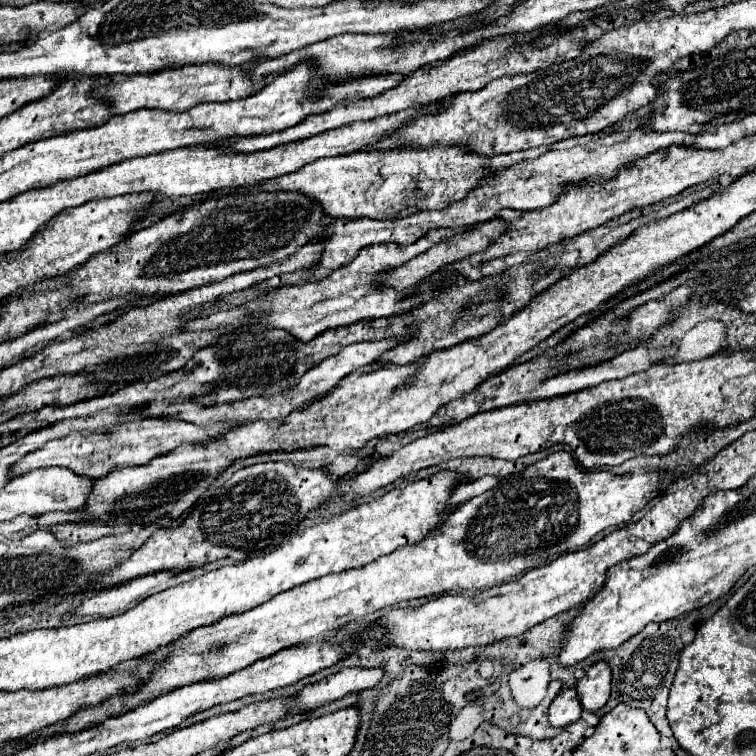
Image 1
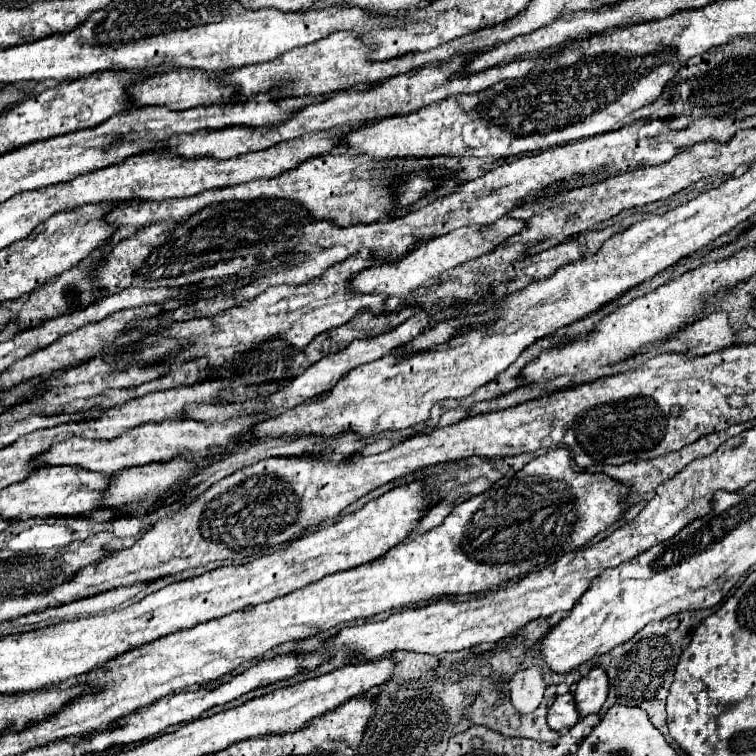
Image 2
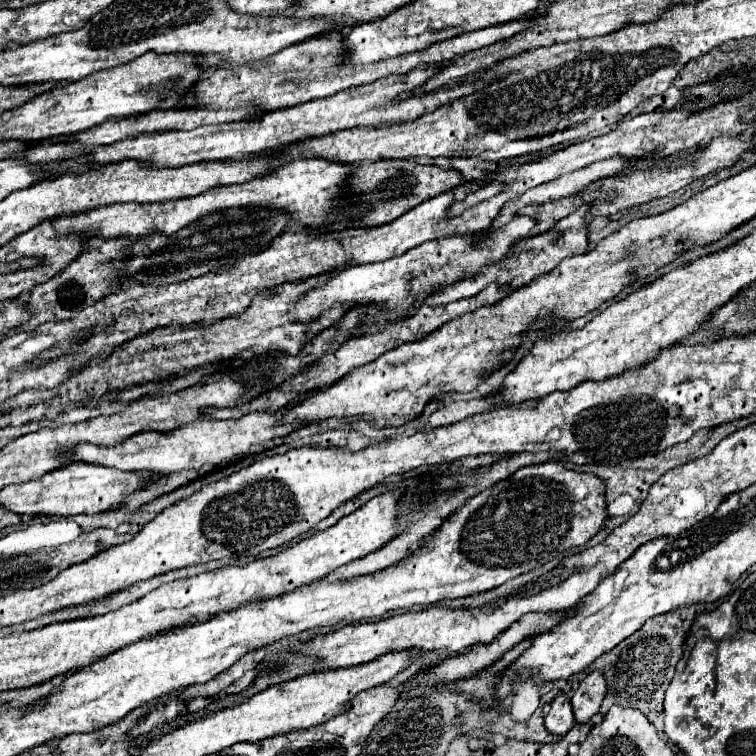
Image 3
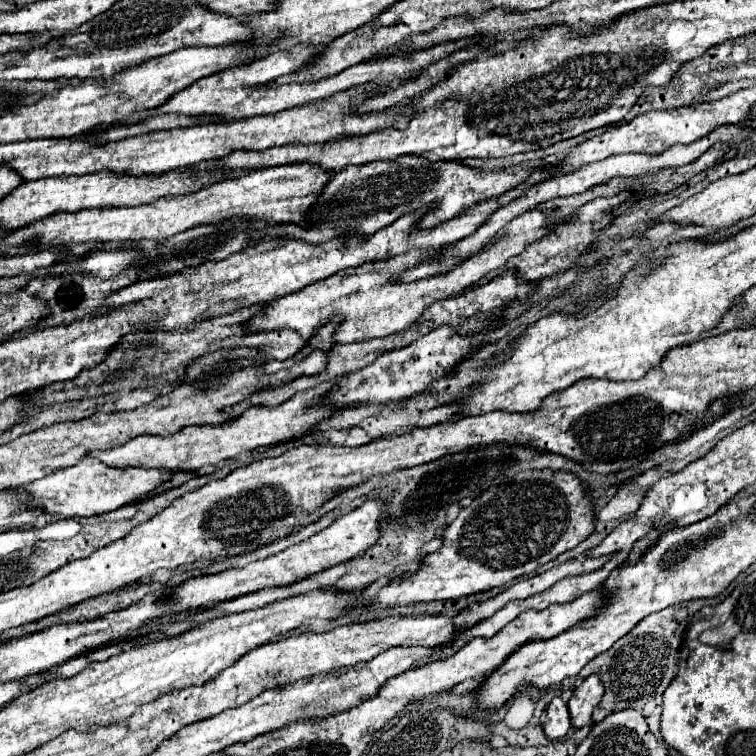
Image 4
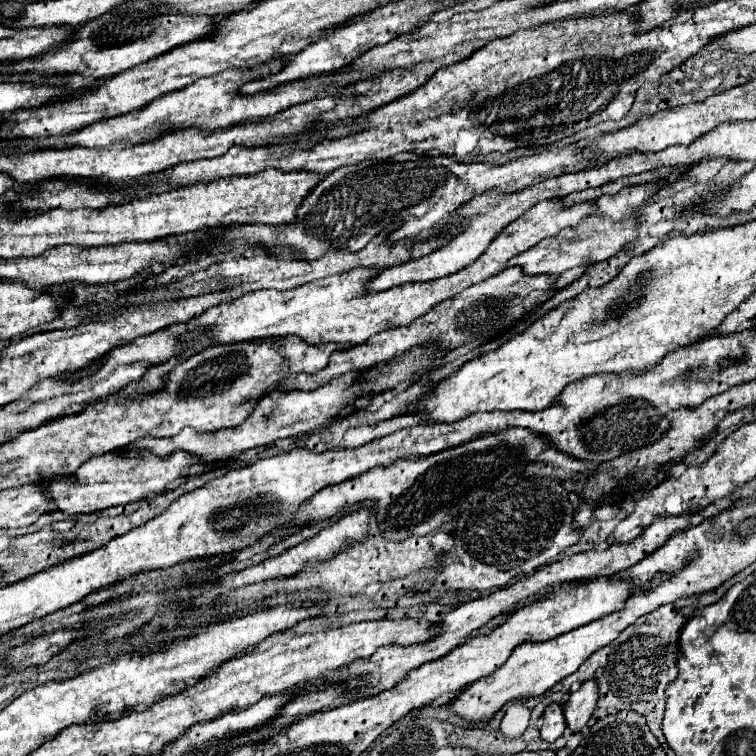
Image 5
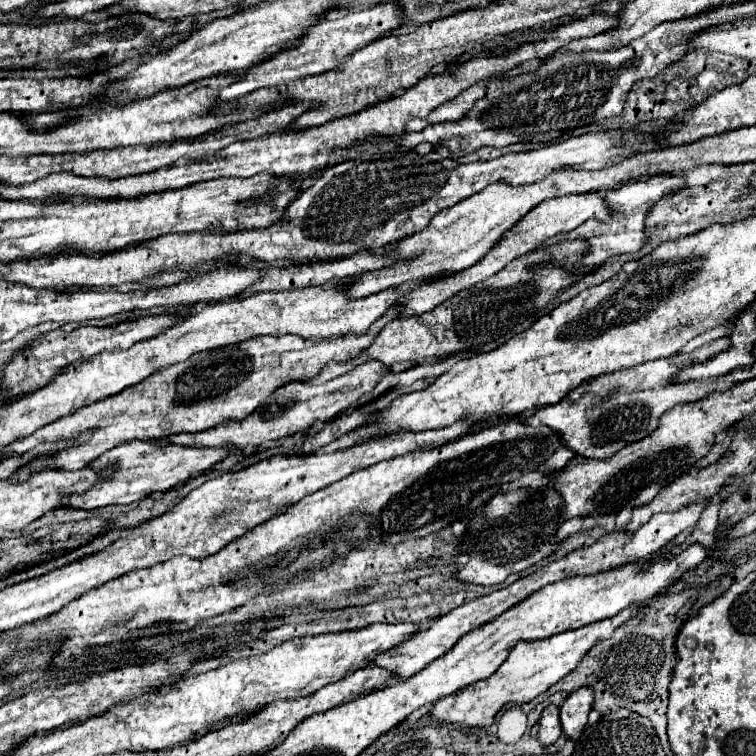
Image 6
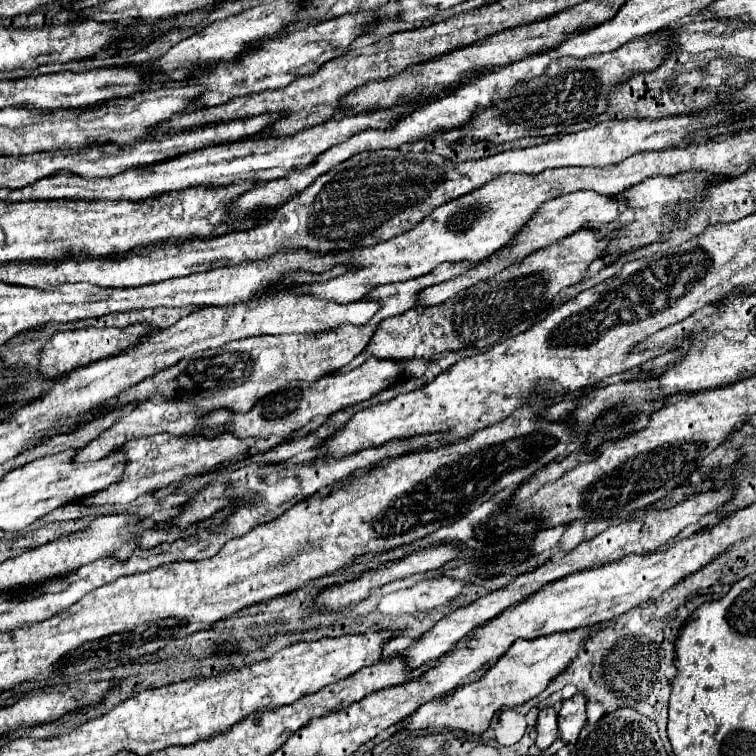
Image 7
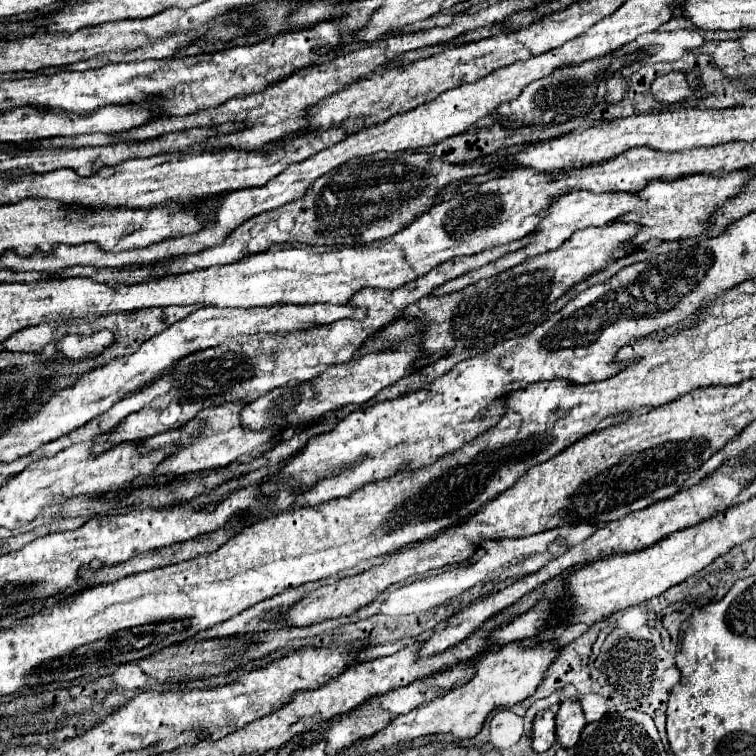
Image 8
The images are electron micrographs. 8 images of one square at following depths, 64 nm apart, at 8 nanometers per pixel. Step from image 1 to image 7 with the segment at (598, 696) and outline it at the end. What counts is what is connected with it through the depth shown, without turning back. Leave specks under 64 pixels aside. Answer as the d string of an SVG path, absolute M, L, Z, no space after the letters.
M576 694L570 700L562 702L562 708L558 712L558 730L560 738L566 744L574 744L578 740L578 734L586 724L584 708L586 708L586 698L582 694Z

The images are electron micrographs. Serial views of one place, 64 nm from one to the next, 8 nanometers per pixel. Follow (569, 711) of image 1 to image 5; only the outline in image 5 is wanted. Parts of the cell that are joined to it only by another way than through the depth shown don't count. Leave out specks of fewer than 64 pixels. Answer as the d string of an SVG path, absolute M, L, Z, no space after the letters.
M552 702L546 706L544 716L542 716L542 728L540 728L540 738L544 742L554 742L556 738L560 738L566 730L566 720L562 714L562 706Z

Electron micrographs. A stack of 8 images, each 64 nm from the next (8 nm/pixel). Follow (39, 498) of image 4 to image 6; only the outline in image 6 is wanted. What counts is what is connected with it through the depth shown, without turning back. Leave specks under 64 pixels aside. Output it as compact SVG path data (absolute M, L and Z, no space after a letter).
M132 440L126 444L120 444L112 450L108 450L104 456L96 458L90 462L94 470L102 470L108 464L116 464L116 470L110 480L102 480L94 488L90 488L86 494L74 494L68 500L70 508L100 508L100 506L110 506L110 504L132 504L142 498L146 498L152 492L166 492L172 486L190 480L198 472L204 472L212 468L214 464L222 462L234 446L218 446L218 448L196 448L196 446L178 446L178 444L166 444L160 446L156 440Z

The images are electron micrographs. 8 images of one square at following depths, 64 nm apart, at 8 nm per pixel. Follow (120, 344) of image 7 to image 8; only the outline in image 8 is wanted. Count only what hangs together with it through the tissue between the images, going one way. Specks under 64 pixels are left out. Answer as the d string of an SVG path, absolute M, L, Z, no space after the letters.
M108 330L94 332L92 336L80 338L80 336L64 336L58 344L58 350L70 358L70 360L80 360L84 356L94 356L108 348L112 344L112 334Z

